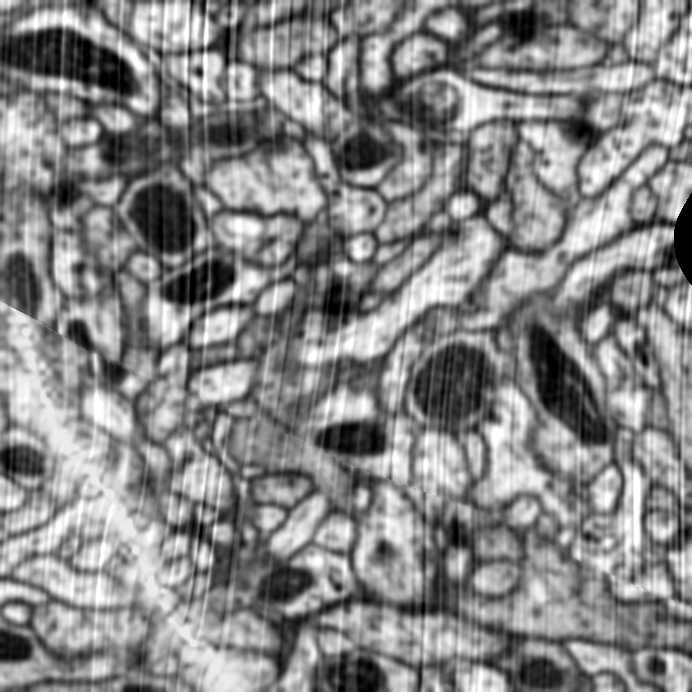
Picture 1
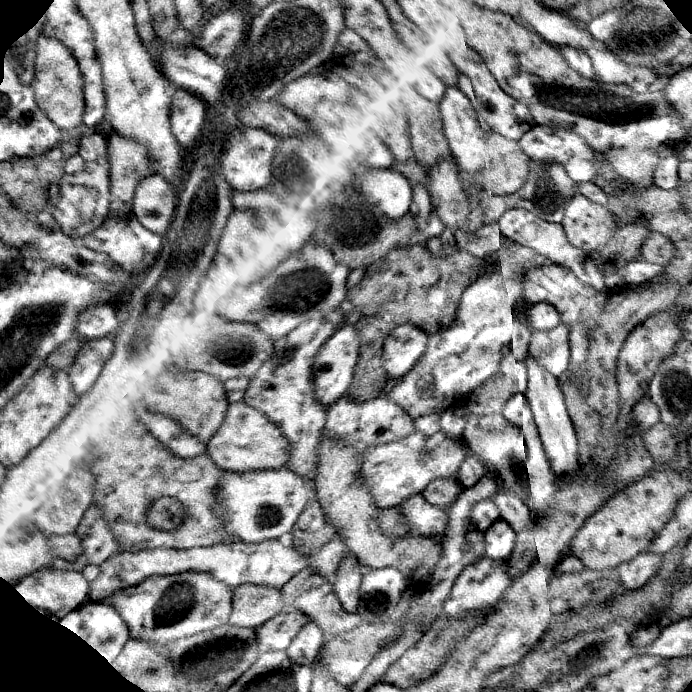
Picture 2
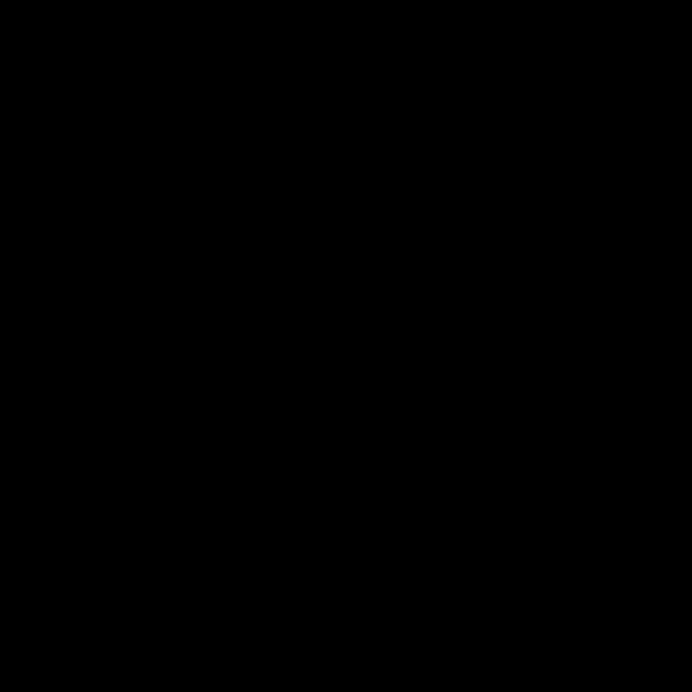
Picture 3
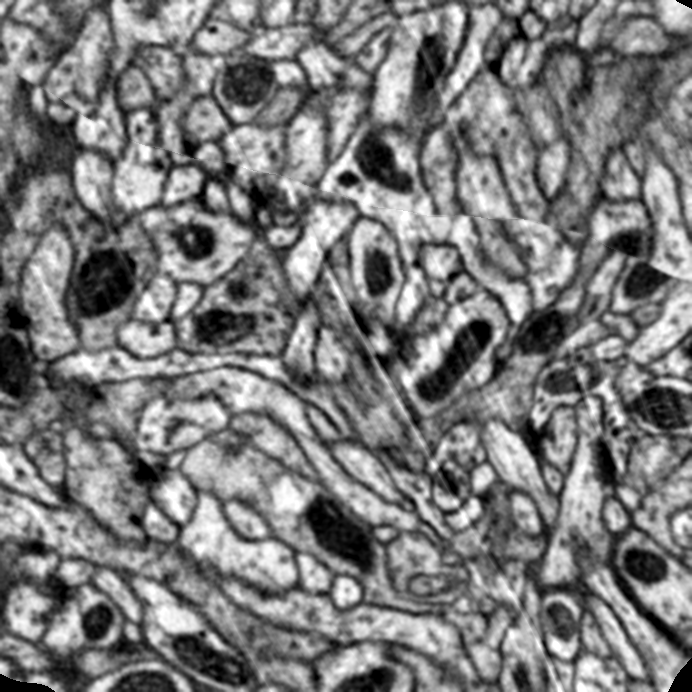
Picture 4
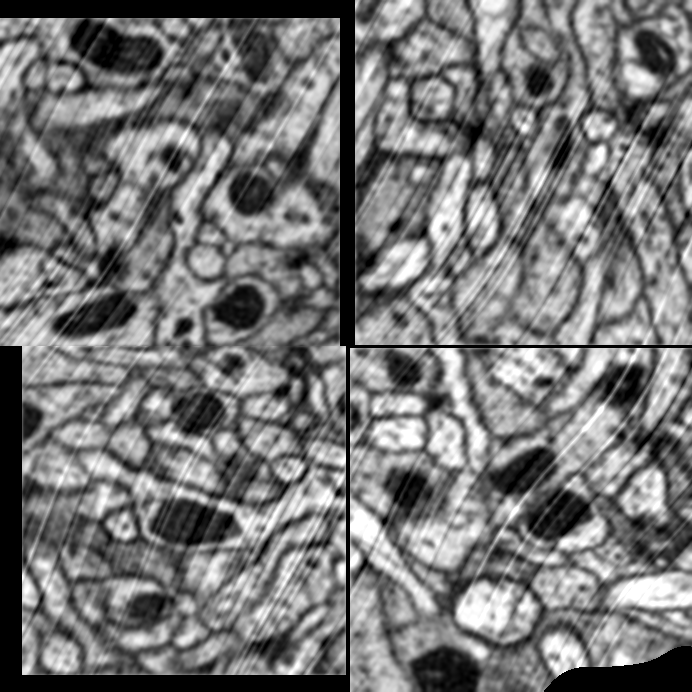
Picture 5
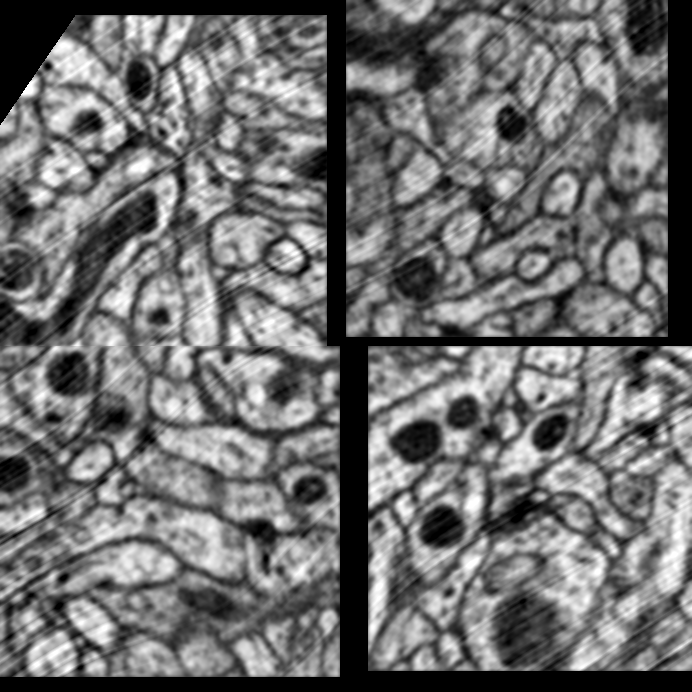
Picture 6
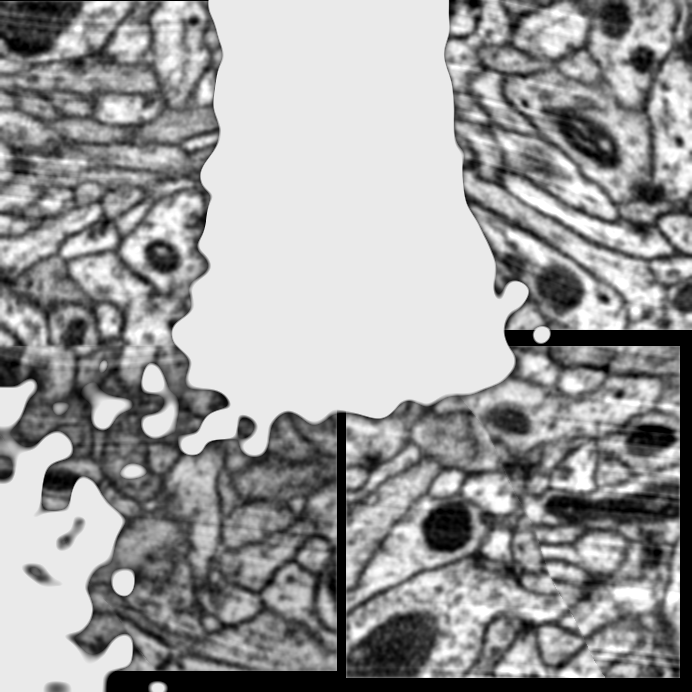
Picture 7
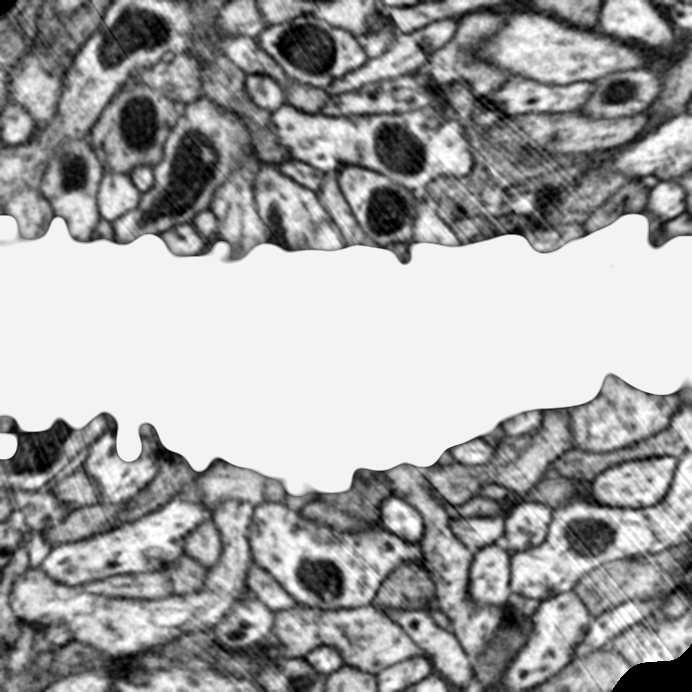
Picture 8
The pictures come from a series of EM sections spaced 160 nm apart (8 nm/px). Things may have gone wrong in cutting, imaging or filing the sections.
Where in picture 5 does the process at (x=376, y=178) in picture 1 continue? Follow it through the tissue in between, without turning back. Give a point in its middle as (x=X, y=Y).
(x=434, y=98)

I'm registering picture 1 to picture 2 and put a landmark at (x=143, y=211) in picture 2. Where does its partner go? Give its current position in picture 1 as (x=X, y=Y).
(x=228, y=74)

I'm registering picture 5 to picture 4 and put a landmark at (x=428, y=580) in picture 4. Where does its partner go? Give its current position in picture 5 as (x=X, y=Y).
(x=542, y=66)

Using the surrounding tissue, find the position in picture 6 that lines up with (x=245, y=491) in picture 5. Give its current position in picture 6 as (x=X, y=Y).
(x=519, y=318)

